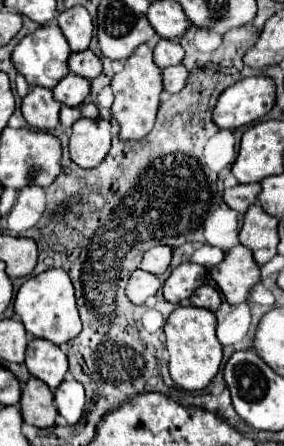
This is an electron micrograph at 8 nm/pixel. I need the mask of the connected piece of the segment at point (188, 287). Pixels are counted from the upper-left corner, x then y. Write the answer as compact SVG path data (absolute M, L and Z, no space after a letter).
M182 263L182 265L174 267L162 287L164 299L170 303L180 303L184 299L190 299L192 293L200 285L204 285L204 277L206 277L206 269L202 265Z

